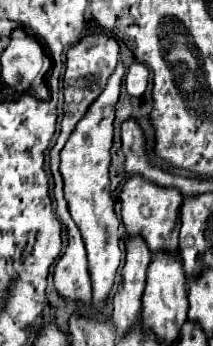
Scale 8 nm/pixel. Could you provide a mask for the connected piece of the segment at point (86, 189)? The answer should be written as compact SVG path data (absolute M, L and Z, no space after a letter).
M118 64L114 74L110 76L104 92L96 98L96 102L84 114L84 122L76 124L76 130L70 134L64 150L60 172L64 178L64 196L68 198L68 208L78 224L86 252L88 252L88 272L92 280L92 308L102 312L106 298L114 286L116 270L120 266L122 252L118 248L118 226L120 220L114 212L114 200L110 194L110 180L108 180L108 166L110 166L110 148L112 148L112 134L114 134L114 106L118 102L120 84L124 78L124 66Z

